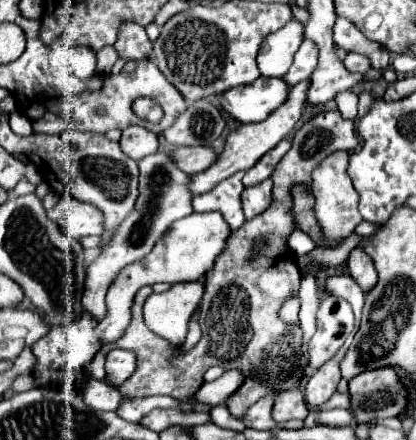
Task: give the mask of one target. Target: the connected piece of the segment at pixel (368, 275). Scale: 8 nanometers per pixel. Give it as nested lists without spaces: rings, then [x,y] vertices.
[[[361,249],[351,251],[349,261],[347,261],[347,273],[359,283],[363,293],[371,291],[371,287],[375,287],[377,283],[377,271],[371,263],[371,257],[367,257]]]

